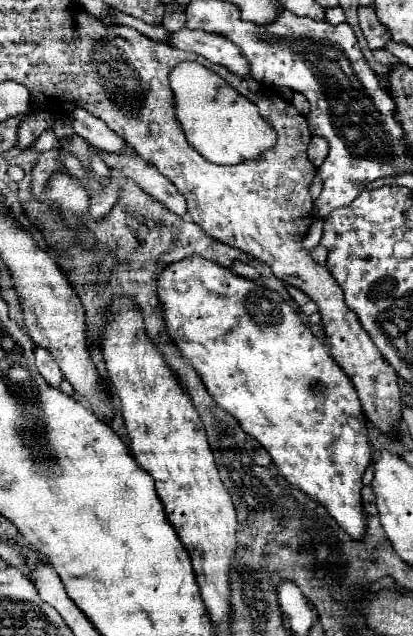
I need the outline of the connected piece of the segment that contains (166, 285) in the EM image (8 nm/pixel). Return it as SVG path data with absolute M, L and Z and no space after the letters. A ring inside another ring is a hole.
M201 257L167 265L159 277L157 293L163 303L169 335L183 357L197 369L217 405L229 411L243 431L269 451L287 483L313 497L319 505L325 505L337 525L341 525L353 541L359 541L365 535L361 481L365 469L373 463L373 449L369 445L367 423L357 391L343 369L331 359L327 347L309 331L279 293Z

